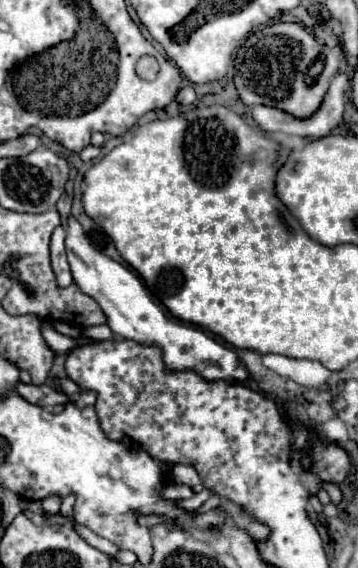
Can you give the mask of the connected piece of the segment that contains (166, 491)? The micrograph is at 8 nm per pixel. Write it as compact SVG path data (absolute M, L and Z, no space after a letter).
M168 483L168 485L164 485L162 489L160 489L160 497L164 499L164 501L176 501L176 499L188 499L188 497L192 497L194 493L192 493L192 489L190 487L186 487L186 485L176 485L176 483Z

